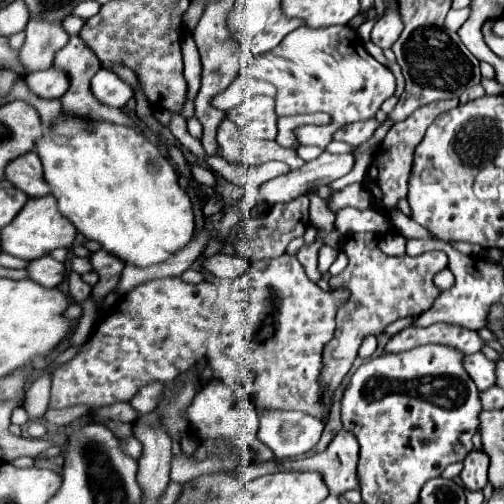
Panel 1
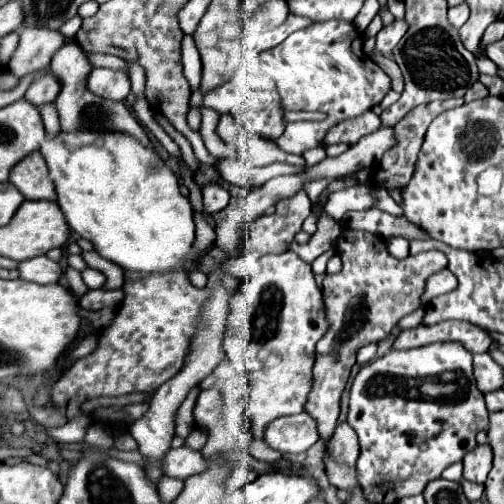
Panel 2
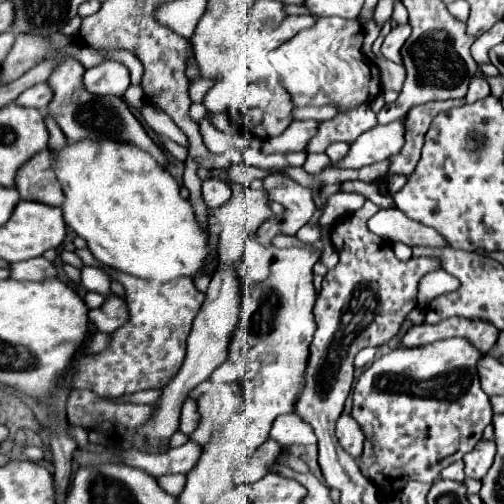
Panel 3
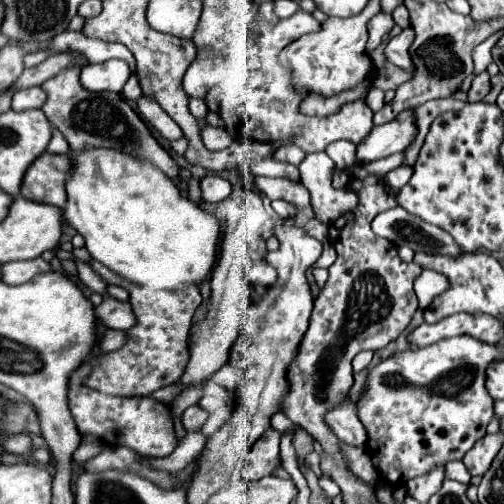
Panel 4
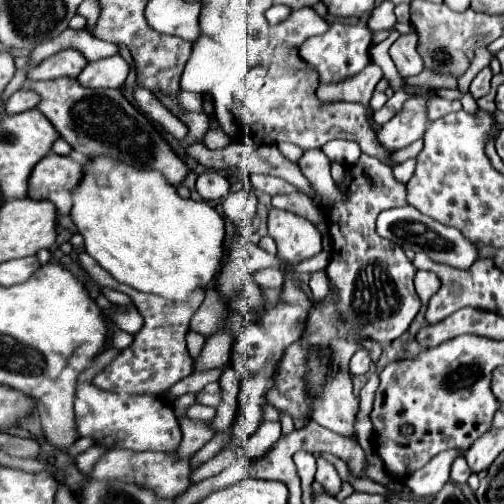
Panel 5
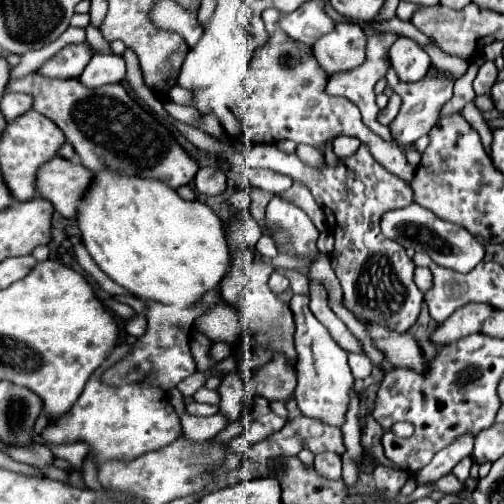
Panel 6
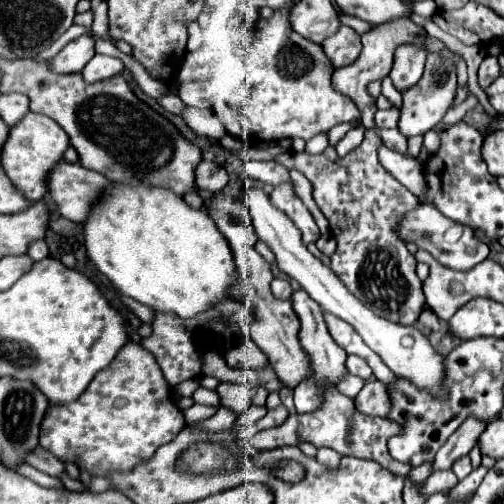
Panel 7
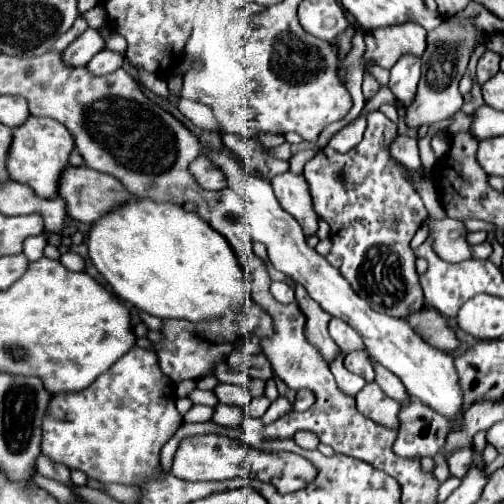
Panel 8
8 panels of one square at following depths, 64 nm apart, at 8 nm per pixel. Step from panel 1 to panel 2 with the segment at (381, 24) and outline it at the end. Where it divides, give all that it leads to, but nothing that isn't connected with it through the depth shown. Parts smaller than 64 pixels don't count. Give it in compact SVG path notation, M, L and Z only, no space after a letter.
M396 20L392 26L384 26L376 34L376 50L382 52L384 56L392 58L392 50L396 44L402 40L402 36L408 32L408 24L404 20Z

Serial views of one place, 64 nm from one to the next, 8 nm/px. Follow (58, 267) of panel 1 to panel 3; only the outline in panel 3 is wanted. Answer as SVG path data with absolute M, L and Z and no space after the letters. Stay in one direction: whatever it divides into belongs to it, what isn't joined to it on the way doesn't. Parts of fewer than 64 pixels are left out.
M32 258L26 262L10 264L10 278L12 280L44 280L56 276L56 268L46 258Z

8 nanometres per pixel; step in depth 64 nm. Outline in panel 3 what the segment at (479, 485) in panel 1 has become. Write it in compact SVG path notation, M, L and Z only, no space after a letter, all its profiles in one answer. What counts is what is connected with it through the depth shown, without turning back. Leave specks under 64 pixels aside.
M480 440L476 444L476 448L464 456L466 476L468 478L482 478L488 472L488 468L492 466L494 454L496 454L494 440Z

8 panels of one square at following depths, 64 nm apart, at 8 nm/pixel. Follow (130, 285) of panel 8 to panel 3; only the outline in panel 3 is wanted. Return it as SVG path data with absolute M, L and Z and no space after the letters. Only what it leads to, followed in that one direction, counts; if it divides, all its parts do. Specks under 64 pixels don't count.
M80 140L80 144L68 142L68 146L54 152L54 156L56 174L64 190L64 222L88 242L88 250L98 262L130 276L150 280L156 286L168 284L174 278L194 278L202 274L210 254L210 232L196 220L190 202L180 196L180 188L172 174L160 168L152 156L130 144L110 144L110 140L100 144L92 144L92 140Z

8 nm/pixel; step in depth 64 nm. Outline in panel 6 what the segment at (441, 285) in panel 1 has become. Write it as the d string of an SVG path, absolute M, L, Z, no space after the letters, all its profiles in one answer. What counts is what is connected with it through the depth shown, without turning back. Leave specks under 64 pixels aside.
M418 266L418 268L416 268L414 278L416 278L416 284L420 284L422 292L426 292L426 290L430 288L430 284L432 284L432 278L430 278L430 276L432 276L432 274L428 272L428 268L422 268L422 266Z

